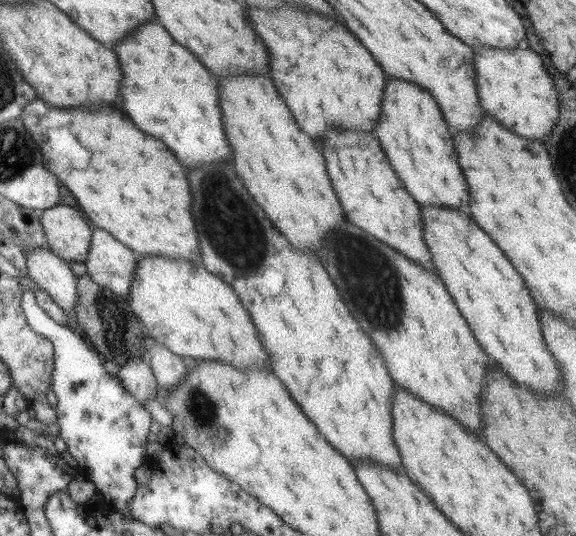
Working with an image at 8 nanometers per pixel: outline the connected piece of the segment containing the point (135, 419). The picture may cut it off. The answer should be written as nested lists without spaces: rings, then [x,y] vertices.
[[[27,286],[23,294],[23,313],[26,324],[41,337],[48,339],[53,347],[53,367],[51,373],[52,392],[56,395],[56,421],[59,427],[59,436],[66,445],[66,451],[76,461],[76,470],[88,481],[94,484],[100,494],[99,497],[122,518],[130,520],[132,513],[129,503],[136,491],[134,470],[146,460],[146,435],[149,432],[150,414],[140,406],[128,393],[115,376],[104,369],[103,357],[96,351],[91,351],[86,343],[75,332],[75,327],[55,323],[44,310],[35,303],[35,296]]]

